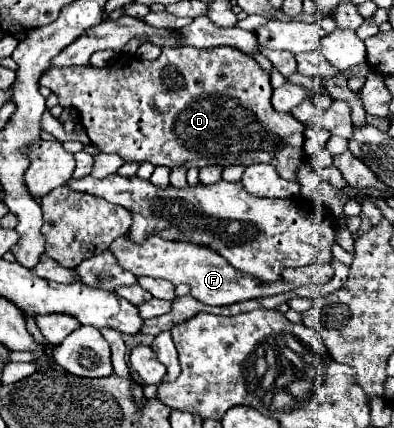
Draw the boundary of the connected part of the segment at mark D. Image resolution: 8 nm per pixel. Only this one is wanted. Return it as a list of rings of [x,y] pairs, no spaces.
[[[162,47],[162,53],[158,59],[154,61],[146,61],[146,59],[138,59],[132,55],[120,55],[118,61],[110,67],[102,67],[102,69],[94,69],[90,65],[84,67],[50,67],[44,77],[40,79],[40,85],[48,87],[50,91],[54,91],[60,99],[62,107],[70,107],[76,109],[80,113],[80,121],[90,137],[90,143],[102,151],[102,153],[116,153],[120,155],[124,161],[148,161],[152,165],[166,165],[170,169],[174,167],[206,167],[206,165],[252,165],[252,163],[268,163],[274,165],[276,171],[280,173],[280,177],[288,179],[288,181],[296,181],[296,173],[298,169],[306,163],[308,157],[304,157],[306,149],[304,149],[304,125],[294,119],[290,113],[278,113],[276,109],[272,109],[270,105],[270,95],[272,95],[272,87],[270,87],[270,75],[266,71],[260,69],[260,65],[246,57],[244,53],[240,53],[238,49],[226,49],[226,47],[216,47],[216,49],[194,49],[194,47]]]

